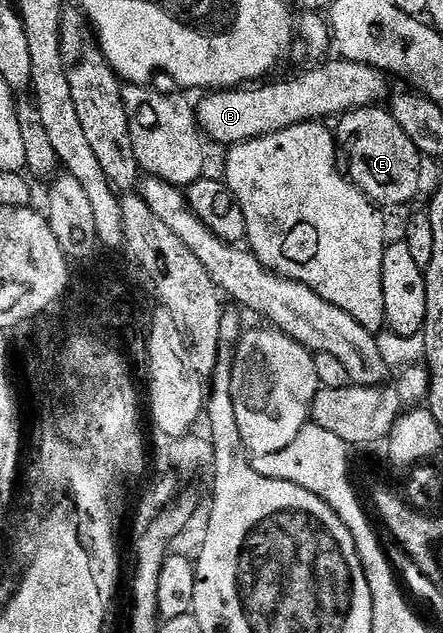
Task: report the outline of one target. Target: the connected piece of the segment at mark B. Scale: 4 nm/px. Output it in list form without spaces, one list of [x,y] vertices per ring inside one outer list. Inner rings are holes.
[[[333,59],[322,62],[327,64],[319,68],[310,68],[299,76],[290,76],[275,84],[262,82],[257,86],[214,90],[203,95],[206,97],[196,104],[198,128],[216,143],[233,146],[243,144],[245,140],[288,130],[288,126],[322,122],[327,119],[325,116],[341,118],[354,108],[369,108],[383,103],[387,73],[360,62]]]

